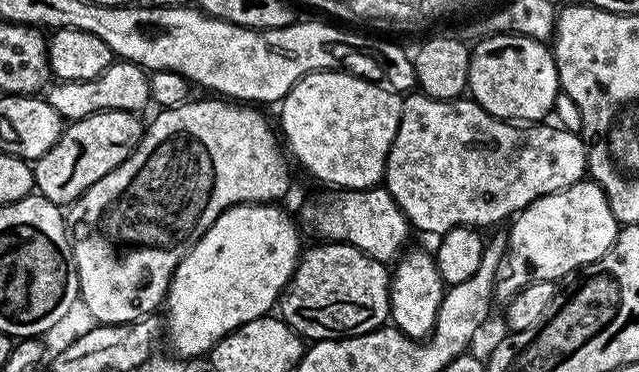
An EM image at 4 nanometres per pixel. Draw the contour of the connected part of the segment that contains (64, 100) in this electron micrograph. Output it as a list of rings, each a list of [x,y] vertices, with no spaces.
[[[116,59],[96,79],[84,79],[83,81],[59,81],[45,90],[44,99],[67,122],[79,121],[88,115],[96,115],[100,111],[128,111],[138,113],[145,105],[151,104],[150,78],[147,70],[141,65],[131,61]]]

